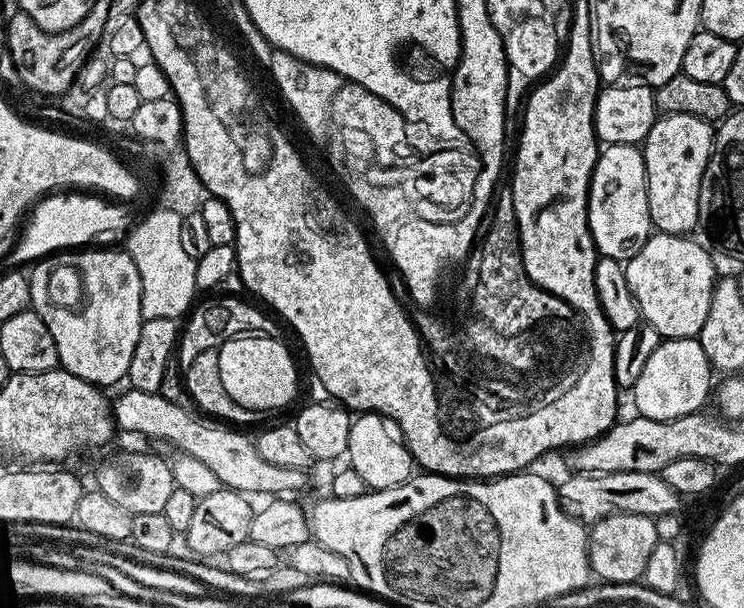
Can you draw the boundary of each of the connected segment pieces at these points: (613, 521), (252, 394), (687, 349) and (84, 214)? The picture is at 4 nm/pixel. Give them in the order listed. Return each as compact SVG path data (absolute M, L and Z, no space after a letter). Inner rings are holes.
M616 512L589 531L589 567L605 583L635 583L643 577L650 554L659 542L653 517Z
M236 336L221 344L218 349L218 370L222 374L222 386L238 406L254 410L258 414L284 408L296 396L296 364L283 344L283 339L275 336Z
M690 336L677 340L661 339L654 354L650 354L646 361L638 382L630 390L630 396L636 403L635 411L655 420L673 420L691 412L699 412L705 407L703 404L710 400L714 388L712 376L713 366L706 358L706 350L702 350L699 339Z
M72 190L67 194L49 194L31 209L27 217L28 225L26 220L24 233L12 256L18 263L28 266L61 250L76 250L91 245L88 244L91 240L108 236L111 232L114 239L123 241L134 223L134 216L123 207L127 208L115 199L100 194L85 194L80 190Z

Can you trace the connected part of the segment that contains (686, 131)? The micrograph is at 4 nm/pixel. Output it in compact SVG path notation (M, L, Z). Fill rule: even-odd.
M690 114L661 115L654 122L650 134L644 139L642 151L646 178L648 179L648 201L650 202L650 218L656 232L665 232L675 236L691 233L692 227L700 224L700 183L708 160L712 157L712 138L714 128L709 121L694 118Z

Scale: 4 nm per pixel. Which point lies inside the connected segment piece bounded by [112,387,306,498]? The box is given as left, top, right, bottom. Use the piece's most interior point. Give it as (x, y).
(233, 458)

